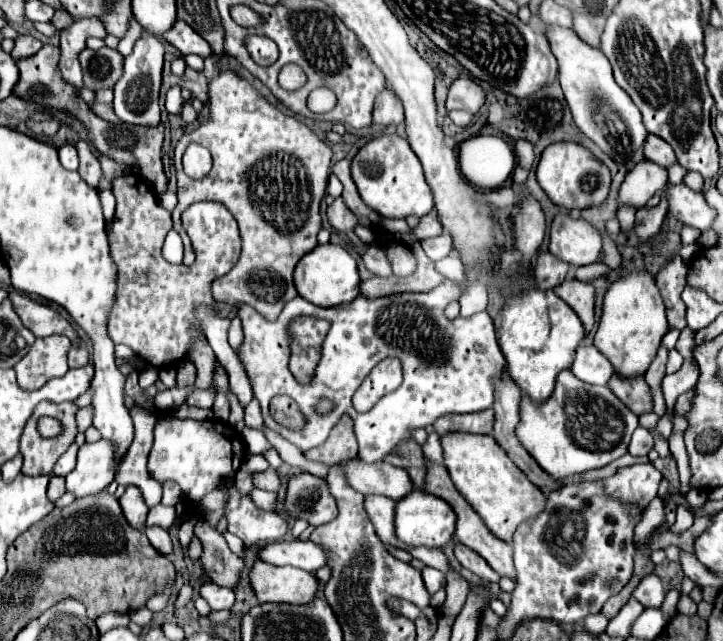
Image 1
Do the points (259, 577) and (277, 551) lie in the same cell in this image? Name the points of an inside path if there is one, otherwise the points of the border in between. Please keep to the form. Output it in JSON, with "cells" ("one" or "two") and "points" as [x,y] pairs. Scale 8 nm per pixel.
{"cells":"two","points":[[259,559],[262,562],[267,562],[268,564],[273,564],[274,566],[295,566],[296,568],[306,570],[306,572],[314,573]]}

